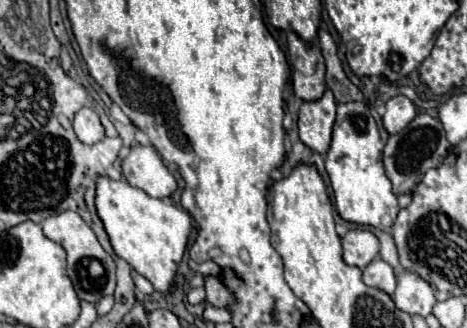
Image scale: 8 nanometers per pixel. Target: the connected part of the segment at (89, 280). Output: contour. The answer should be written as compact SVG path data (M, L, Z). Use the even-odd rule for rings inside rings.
M63 212L47 218L43 224L43 232L49 240L61 244L67 250L67 276L73 282L73 288L79 300L89 304L99 304L103 296L111 296L115 288L115 262L99 244L95 232L85 224L85 220L77 212Z

